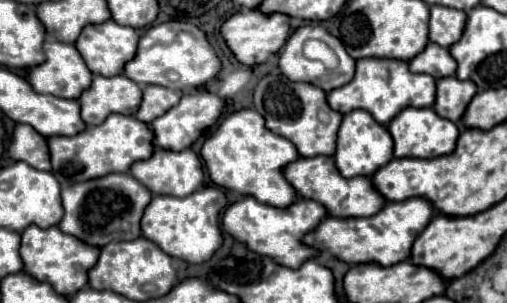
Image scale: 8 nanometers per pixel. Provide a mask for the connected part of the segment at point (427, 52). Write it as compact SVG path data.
M428 43L428 47L410 61L410 71L428 73L436 79L452 77L456 73L456 59L450 55L446 47L438 47L436 43Z

